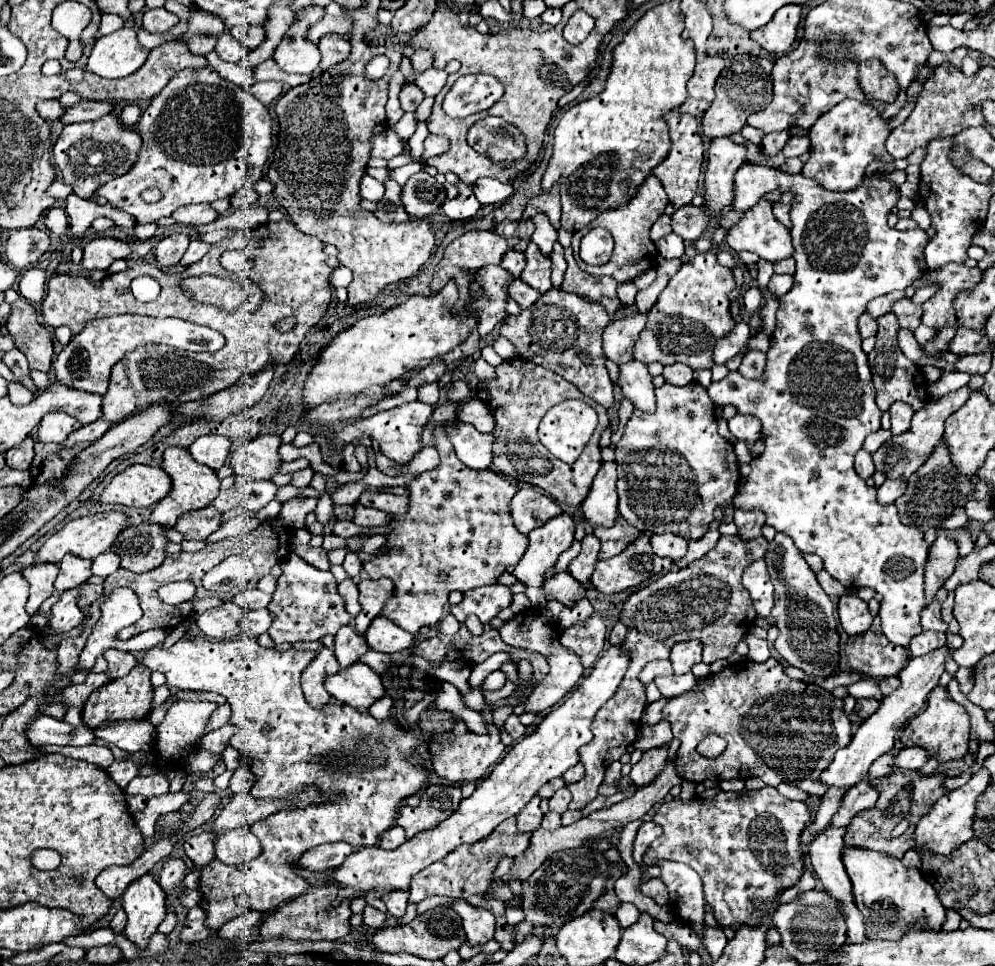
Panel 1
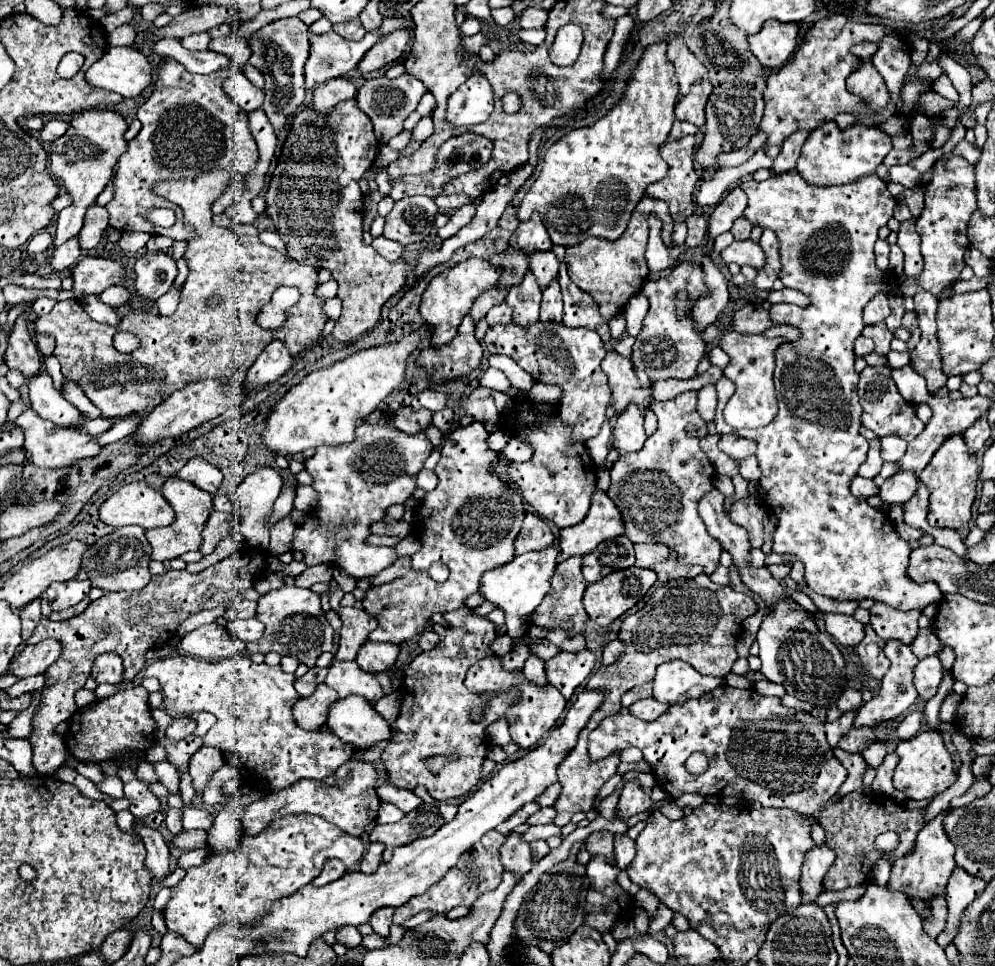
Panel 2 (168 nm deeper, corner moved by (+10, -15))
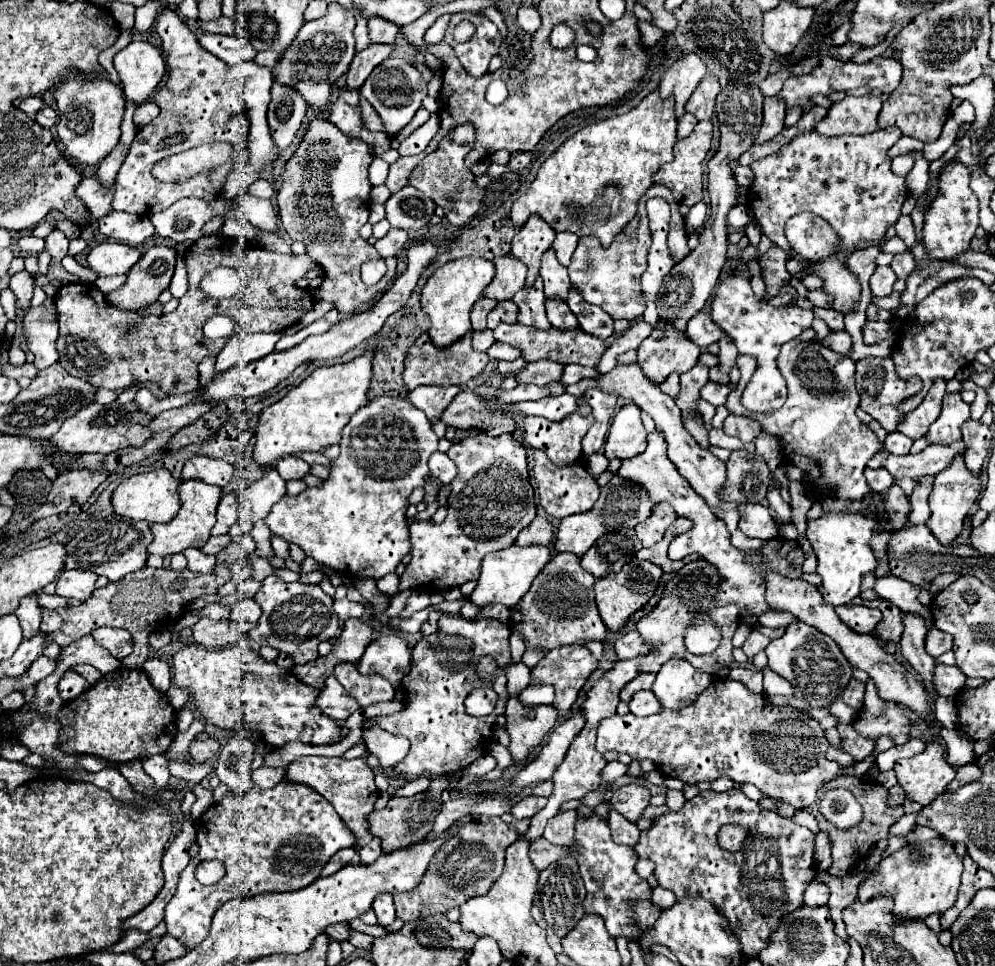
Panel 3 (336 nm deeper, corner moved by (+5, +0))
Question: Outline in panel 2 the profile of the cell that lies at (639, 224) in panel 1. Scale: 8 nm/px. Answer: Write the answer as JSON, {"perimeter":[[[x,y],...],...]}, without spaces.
{"perimeter":[[[644,195],[640,199],[640,203],[636,205],[636,209],[632,213],[632,219],[630,219],[626,231],[622,233],[620,239],[604,241],[604,239],[592,239],[590,237],[590,239],[566,249],[566,263],[568,263],[570,279],[584,293],[588,293],[594,299],[594,303],[600,307],[600,313],[602,313],[604,321],[614,319],[624,309],[624,305],[630,301],[630,297],[640,293],[642,283],[646,281],[648,267],[646,267],[644,254],[648,241],[648,215],[650,213],[656,213],[662,219],[662,223],[664,223],[662,239],[664,239],[664,245],[670,249],[674,245],[672,243],[674,221],[668,213],[668,205],[664,201],[648,197],[648,195]]]}

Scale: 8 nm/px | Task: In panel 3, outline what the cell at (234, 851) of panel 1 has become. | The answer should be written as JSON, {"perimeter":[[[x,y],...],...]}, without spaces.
{"perimeter":[[[235,734],[223,746],[217,758],[215,774],[229,788],[233,796],[243,796],[255,786],[251,780],[253,754],[255,754],[255,744],[249,738]]]}

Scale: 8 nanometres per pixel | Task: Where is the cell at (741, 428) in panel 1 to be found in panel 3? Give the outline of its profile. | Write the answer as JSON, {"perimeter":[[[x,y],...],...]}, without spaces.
{"perimeter":[[[729,414],[729,416],[725,418],[723,432],[725,432],[727,436],[735,436],[735,438],[739,438],[741,442],[749,444],[749,442],[755,442],[755,438],[761,434],[761,426],[759,426],[757,420]]]}

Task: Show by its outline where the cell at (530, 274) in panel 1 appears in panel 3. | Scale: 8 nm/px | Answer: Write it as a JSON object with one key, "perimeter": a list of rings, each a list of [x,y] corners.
{"perimeter":[[[537,276],[537,280],[531,286],[525,286],[517,292],[517,296],[511,298],[517,308],[517,322],[527,324],[527,326],[535,326],[535,328],[549,328],[549,320],[545,316],[545,294],[543,294],[543,284],[541,284],[541,276]]]}

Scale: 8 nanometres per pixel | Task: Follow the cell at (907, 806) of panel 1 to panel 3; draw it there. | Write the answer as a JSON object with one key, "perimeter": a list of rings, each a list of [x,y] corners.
{"perimeter":[[[841,774],[839,778],[835,778],[835,780],[831,780],[829,784],[823,784],[823,786],[819,788],[819,792],[817,792],[819,800],[823,800],[823,796],[825,796],[829,790],[833,790],[833,788],[851,790],[853,796],[857,798],[857,802],[859,802],[861,808],[863,808],[863,820],[861,820],[857,826],[847,828],[847,830],[839,830],[839,828],[835,828],[833,824],[829,824],[829,820],[825,820],[825,818],[821,816],[821,812],[819,812],[819,802],[815,802],[813,806],[809,806],[809,812],[817,818],[819,828],[821,828],[821,830],[827,830],[829,836],[831,836],[831,840],[833,840],[833,848],[831,848],[833,864],[831,864],[831,868],[829,868],[827,872],[829,872],[831,876],[843,878],[843,876],[847,876],[847,872],[849,872],[849,868],[851,868],[853,864],[865,860],[865,856],[869,854],[869,850],[871,850],[881,838],[887,838],[889,826],[891,826],[893,822],[897,822],[905,812],[903,812],[903,806],[889,806],[889,792],[887,792],[887,788],[883,788],[883,786],[879,786],[879,784],[863,782],[863,778]]]}

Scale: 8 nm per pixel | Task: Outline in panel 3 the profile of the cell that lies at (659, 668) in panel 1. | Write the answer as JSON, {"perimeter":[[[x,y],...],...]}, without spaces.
{"perimeter":[[[639,674],[639,676],[633,678],[629,684],[625,684],[625,688],[621,690],[619,698],[621,698],[623,702],[629,702],[635,692],[639,692],[639,690],[649,690],[649,688],[653,686],[653,682],[655,682],[655,674]]]}

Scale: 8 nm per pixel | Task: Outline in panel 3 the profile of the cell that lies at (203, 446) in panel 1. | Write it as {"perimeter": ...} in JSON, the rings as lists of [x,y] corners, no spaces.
{"perimeter":[[[191,456],[185,466],[183,466],[183,478],[195,478],[195,480],[203,480],[207,484],[215,484],[215,486],[225,486],[233,476],[233,466],[225,460],[215,460],[209,456]]]}

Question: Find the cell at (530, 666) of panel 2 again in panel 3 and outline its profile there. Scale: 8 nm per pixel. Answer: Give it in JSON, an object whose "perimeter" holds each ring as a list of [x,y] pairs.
{"perimeter":[[[531,682],[523,692],[521,692],[521,702],[523,704],[551,704],[555,700],[555,692],[551,684],[539,684]]]}

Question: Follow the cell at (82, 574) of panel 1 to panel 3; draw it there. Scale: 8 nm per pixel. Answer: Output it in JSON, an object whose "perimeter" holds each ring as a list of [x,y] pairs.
{"perimeter":[[[63,570],[57,578],[57,594],[63,598],[87,600],[95,590],[97,574],[91,570]]]}

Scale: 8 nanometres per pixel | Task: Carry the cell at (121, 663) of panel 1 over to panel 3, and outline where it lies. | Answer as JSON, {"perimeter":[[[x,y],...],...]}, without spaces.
{"perimeter":[[[97,628],[91,636],[95,638],[95,642],[99,646],[103,646],[105,650],[109,650],[109,654],[113,658],[117,658],[117,660],[123,660],[133,650],[131,634],[127,630],[119,630],[119,628]]]}

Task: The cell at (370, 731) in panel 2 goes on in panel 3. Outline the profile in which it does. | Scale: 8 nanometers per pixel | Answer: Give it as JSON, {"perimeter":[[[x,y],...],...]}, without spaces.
{"perimeter":[[[377,724],[363,728],[363,740],[365,740],[367,750],[379,758],[383,768],[395,766],[409,752],[409,740],[397,738],[397,736],[381,730]]]}

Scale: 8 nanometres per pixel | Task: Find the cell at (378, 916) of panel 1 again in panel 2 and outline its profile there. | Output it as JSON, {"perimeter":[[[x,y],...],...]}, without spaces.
{"perimeter":[[[342,927],[342,929],[338,929],[338,933],[336,933],[336,941],[342,943],[344,947],[352,949],[352,947],[358,947],[358,945],[360,945],[362,935],[360,935],[360,931],[358,931],[356,927]]]}

